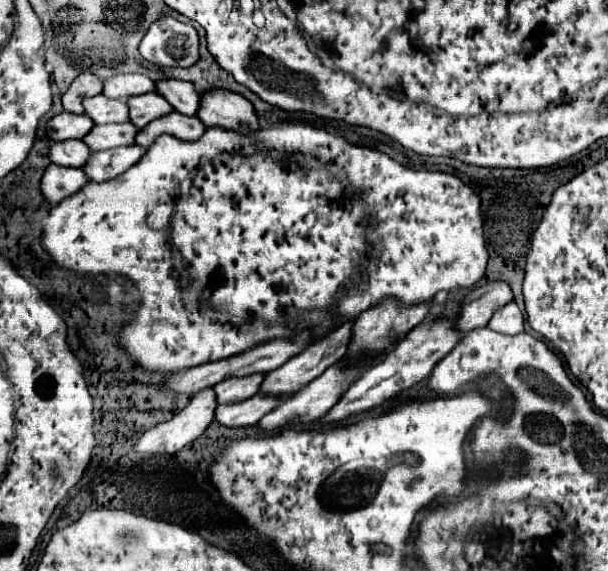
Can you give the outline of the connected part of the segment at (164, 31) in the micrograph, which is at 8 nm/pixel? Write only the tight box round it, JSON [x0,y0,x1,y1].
[140,18,198,68]

